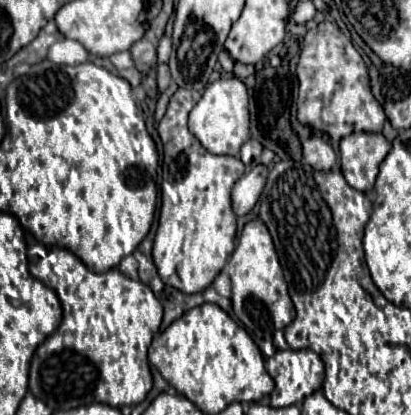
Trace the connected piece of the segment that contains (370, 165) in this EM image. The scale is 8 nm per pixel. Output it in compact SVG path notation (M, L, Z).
M361 133L345 137L339 145L339 159L345 181L353 189L371 195L379 173L379 163L385 159L389 149L391 147L381 133Z

